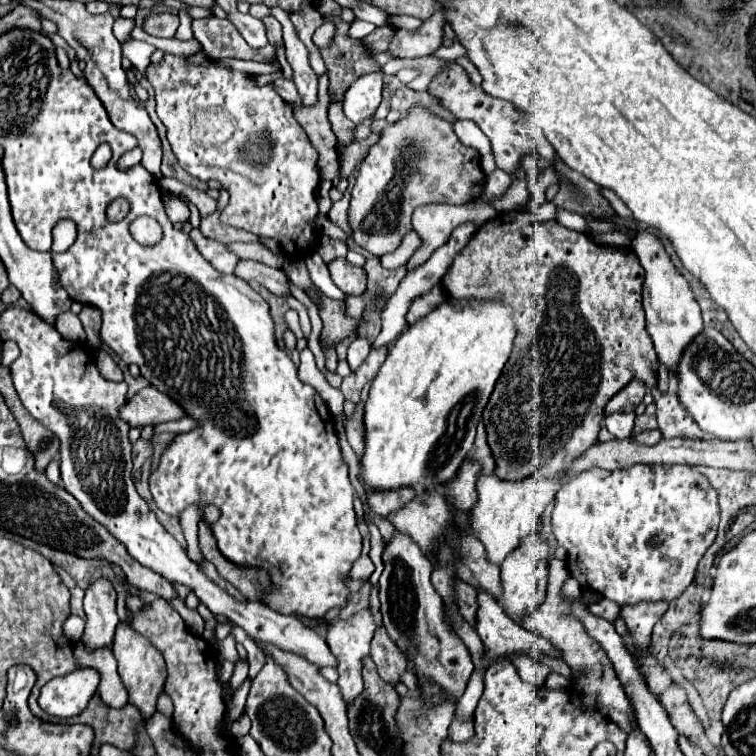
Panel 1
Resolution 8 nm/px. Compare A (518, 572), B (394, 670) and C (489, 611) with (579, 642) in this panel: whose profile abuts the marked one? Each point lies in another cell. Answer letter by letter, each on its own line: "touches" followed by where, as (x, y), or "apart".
A: touches (545, 595)
B: apart
C: touches (544, 638)

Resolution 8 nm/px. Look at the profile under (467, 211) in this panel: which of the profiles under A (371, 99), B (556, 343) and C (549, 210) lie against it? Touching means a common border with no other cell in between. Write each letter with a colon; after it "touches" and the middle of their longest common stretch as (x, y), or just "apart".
A: apart
B: touches (488, 220)
C: apart

